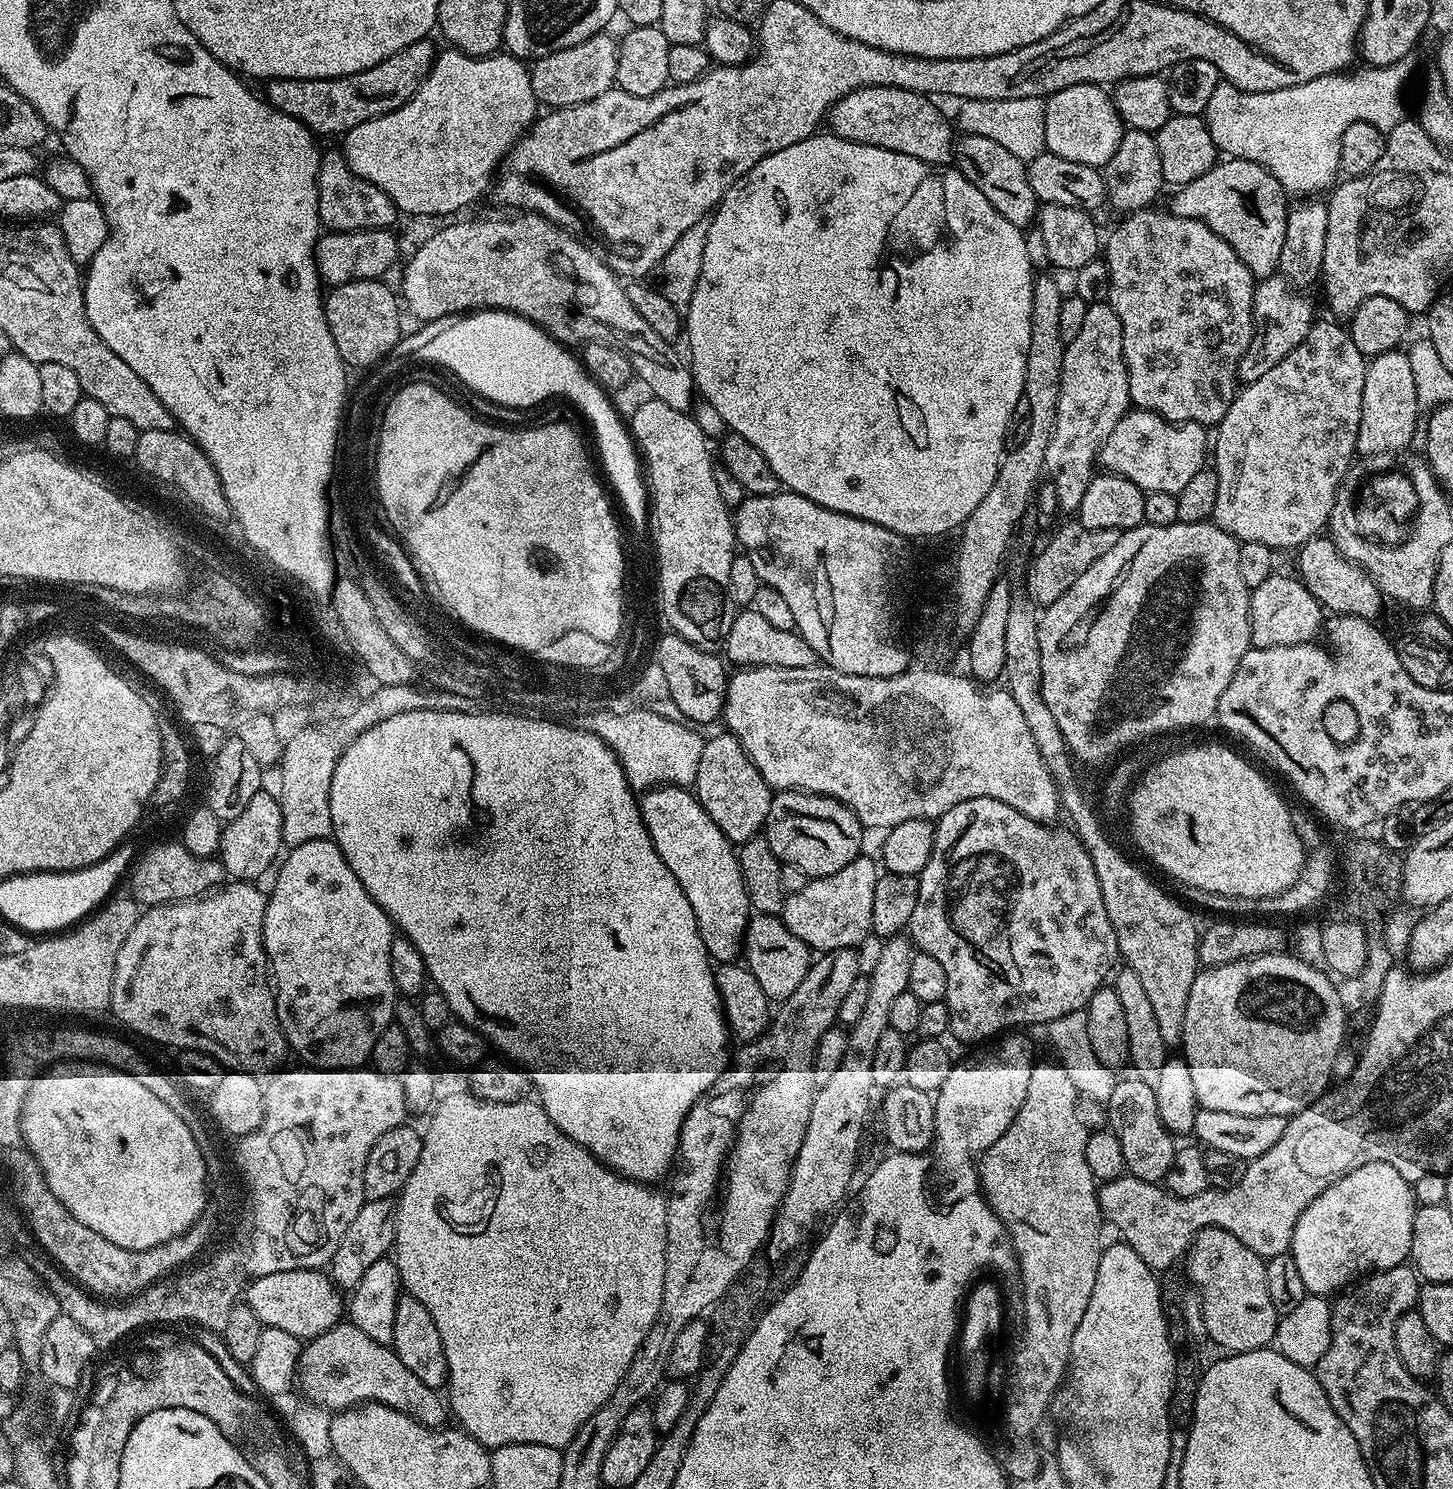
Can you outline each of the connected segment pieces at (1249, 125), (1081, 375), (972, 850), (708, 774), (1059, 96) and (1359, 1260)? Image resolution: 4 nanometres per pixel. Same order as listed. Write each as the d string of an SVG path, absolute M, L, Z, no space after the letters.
M1403 56L1389 68L1364 66L1361 72L1326 74L1273 92L1243 92L1222 82L1210 97L1203 118L1214 146L1225 157L1258 162L1278 178L1285 193L1308 198L1337 183L1341 175L1342 134L1354 122L1365 120L1386 134L1409 119L1408 83L1416 68L1414 57Z
M1107 302L1089 304L1078 335L1064 345L1062 382L1058 398L1058 418L1050 446L1046 446L1044 470L1047 483L1058 490L1060 512L1079 513L1080 503L1094 475L1100 448L1110 438L1114 426L1130 410L1128 367L1122 350L1122 322Z
M989 796L982 798L970 798L966 802L958 802L958 806L954 806L949 810L945 816L939 817L936 824L936 837L934 838L934 850L930 862L926 862L926 866L920 871L920 889L918 890L918 906L914 906L914 914L910 918L907 931L910 933L910 939L917 949L936 959L944 970L946 970L946 992L945 1001L950 1010L950 1026L948 1032L956 1040L961 1040L964 1044L976 1044L979 1040L988 1040L995 1032L1003 1033L1005 1030L1012 1030L1015 1024L1041 1024L1047 1026L1052 1020L1062 1018L1063 1015L1070 1014L1071 1011L1078 1011L1080 1009L1087 1009L1088 1000L1099 988L1105 983L1104 980L1113 975L1114 969L1117 967L1116 960L1120 956L1118 942L1116 941L1114 926L1111 925L1110 918L1106 914L1106 905L1103 902L1102 886L1099 885L1098 876L1095 873L1093 862L1091 862L1090 854L1083 848L1082 842L1076 836L1074 831L1066 830L1063 832L1060 828L1052 828L1056 826L1049 826L1048 824L1040 824L1036 820L1026 818L1026 814L1022 814L1018 810L1014 810L1010 806L1006 806L1006 802L998 802Z
M720 730L717 736L708 736L704 742L702 758L698 762L698 778L694 795L706 813L717 823L733 845L739 846L752 839L763 829L770 814L770 802L774 795L766 778L754 766L746 754L742 742L727 730Z
M1099 84L1066 86L1046 100L1045 149L1066 162L1082 162L1091 168L1103 169L1114 158L1118 142L1122 142L1126 125L1120 119L1116 101L1107 87Z
M1370 1162L1366 1166L1358 1166L1358 1170L1350 1170L1350 1174L1334 1182L1334 1186L1322 1190L1322 1194L1314 1198L1314 1202L1310 1202L1306 1210L1302 1210L1302 1218L1298 1218L1294 1226L1290 1249L1308 1293L1328 1298L1347 1289L1365 1274L1384 1272L1405 1263L1412 1250L1414 1214L1417 1207L1410 1181L1402 1178L1402 1174L1398 1174L1398 1170L1394 1170L1394 1166L1386 1162Z

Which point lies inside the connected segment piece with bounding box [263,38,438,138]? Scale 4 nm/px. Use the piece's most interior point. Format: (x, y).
(330, 107)

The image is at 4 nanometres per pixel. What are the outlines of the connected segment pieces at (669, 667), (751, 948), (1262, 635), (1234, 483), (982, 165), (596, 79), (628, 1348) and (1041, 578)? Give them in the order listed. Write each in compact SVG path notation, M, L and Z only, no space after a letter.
M675 634L672 640L676 640L678 644L670 644L670 650L666 654L666 658L662 657L663 671L669 683L670 698L673 707L678 708L677 712L683 719L689 723L701 726L700 724L708 724L723 715L725 694L728 692L728 672L724 670L721 660L714 656L715 653L702 649L692 644L688 640Z
M753 915L748 921L748 928L743 938L743 963L758 978L758 986L768 995L769 1001L782 1002L798 990L802 978L806 978L809 968L814 963L813 949L802 938L790 934L780 916Z
M1274 574L1266 578L1262 586L1251 589L1248 597L1250 602L1248 617L1253 648L1269 648L1279 644L1311 644L1317 639L1316 635L1319 632L1321 635L1326 616L1320 602L1311 596L1304 583L1295 575L1292 576Z
M1317 319L1312 325L1310 334L1306 334L1304 341L1294 350L1290 350L1290 354L1286 354L1286 358L1282 358L1282 362L1278 362L1274 370L1262 374L1258 382L1244 384L1237 391L1236 397L1232 399L1230 410L1226 410L1226 414L1220 419L1215 429L1217 432L1216 436L1214 432L1214 456L1216 452L1214 469L1217 474L1217 500L1214 502L1211 519L1219 528L1226 530L1226 534L1230 534L1241 544L1262 542L1262 546L1270 546L1274 550L1281 550L1280 548L1296 550L1306 541L1321 535L1329 527L1334 515L1340 483L1343 482L1344 475L1352 464L1352 456L1357 455L1356 439L1358 438L1358 422L1362 418L1362 386L1366 378L1366 357L1358 350L1358 346L1354 346L1347 327L1335 319L1332 320Z
M961 135L954 144L954 164L971 184L986 194L986 202L990 202L1006 222L1014 222L1016 228L1024 230L1037 219L1038 201L1034 190L1030 190L1025 161L1014 158L1014 154L994 142L994 138Z
M597 34L549 56L541 56L530 68L537 101L548 104L544 106L549 109L569 108L590 102L590 98L598 98L598 94L606 94L615 85L617 70L618 44L608 34Z
M461 1090L461 1092L450 1093L443 1100L444 1097L435 1105L430 1116L432 1121L429 1122L428 1129L423 1129L424 1141L422 1142L422 1154L418 1157L418 1166L414 1166L414 1174L410 1174L406 1186L398 1194L394 1259L398 1266L400 1283L407 1295L418 1298L418 1302L422 1302L422 1306L426 1306L426 1310L430 1310L430 1318L434 1318L434 1326L438 1326L438 1334L442 1337L442 1350L446 1354L446 1366L448 1367L446 1404L451 1415L453 1417L456 1415L460 1419L459 1427L489 1450L501 1448L507 1444L517 1444L518 1442L534 1442L538 1446L550 1446L551 1448L563 1450L575 1438L579 1428L583 1426L586 1420L614 1394L615 1387L622 1382L623 1376L630 1368L630 1362L634 1359L634 1354L637 1353L643 1339L656 1322L659 1310L662 1309L667 1244L667 1199L665 1193L663 1191L662 1193L655 1192L652 1189L655 1187L649 1186L647 1183L638 1180L627 1180L620 1173L607 1168L597 1156L590 1154L590 1150L578 1146L578 1142L574 1142L569 1136L562 1134L562 1130L558 1130L558 1126L554 1126L554 1122L550 1122L543 1103L537 1102L535 1099L529 1098L522 1102L486 1102L485 1100L479 1100L477 1096L471 1095L467 1091Z
M1079 522L1064 524L1048 540L1048 545L1040 552L1040 557L1036 560L1036 566L1030 574L1030 596L1037 605L1047 606L1058 602L1082 574L1093 571L1100 559L1108 556L1108 551L1114 547L1114 542L1118 542L1119 532L1114 530L1090 530L1082 526Z

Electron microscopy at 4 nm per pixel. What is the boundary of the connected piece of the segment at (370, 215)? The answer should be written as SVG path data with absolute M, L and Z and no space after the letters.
M325 151L318 166L318 214L321 225L334 232L361 232L367 228L392 228L395 225L398 209L394 201L378 186L358 178L346 162L343 151Z

